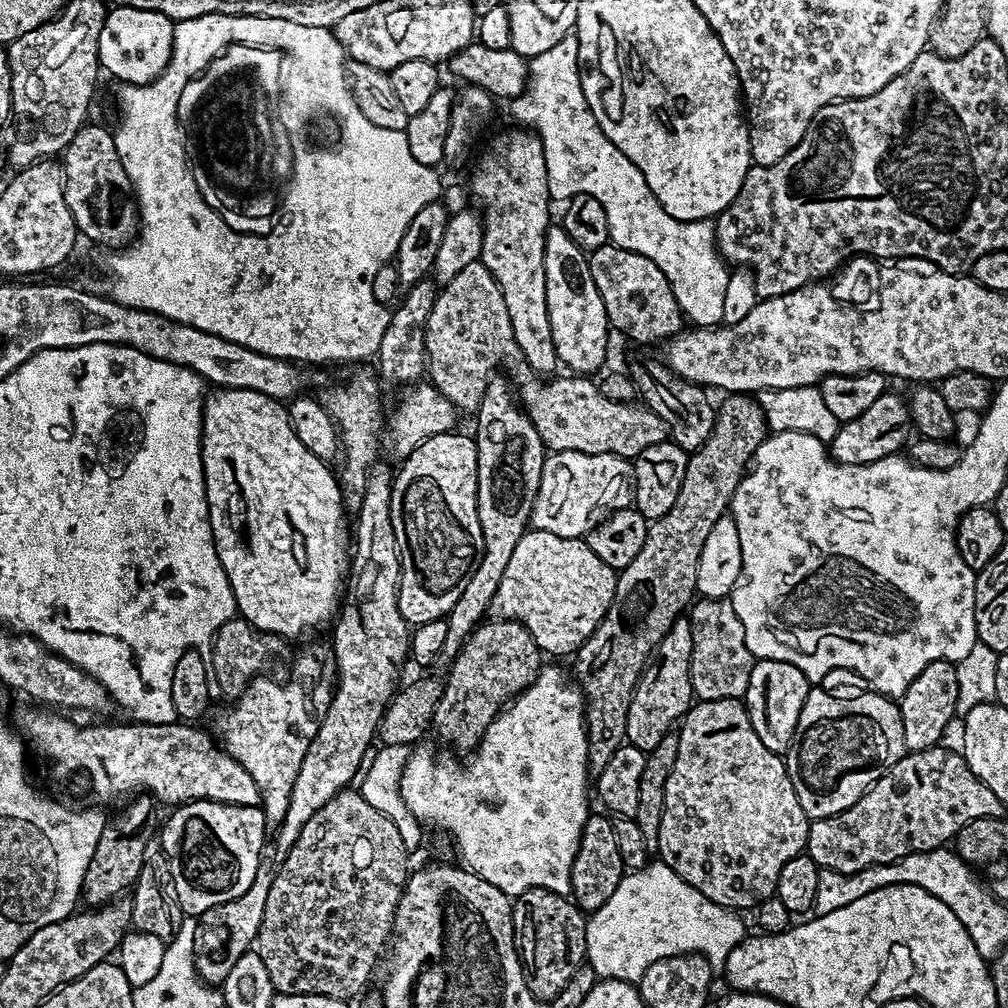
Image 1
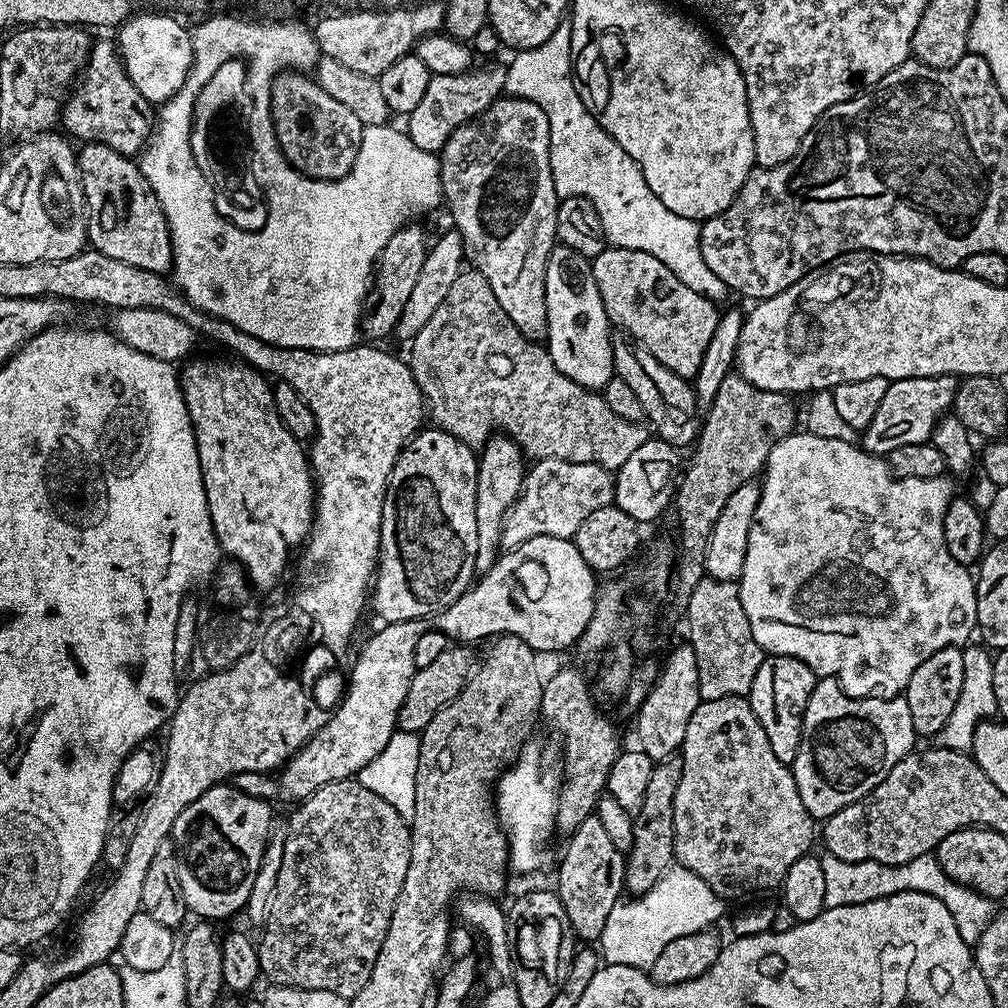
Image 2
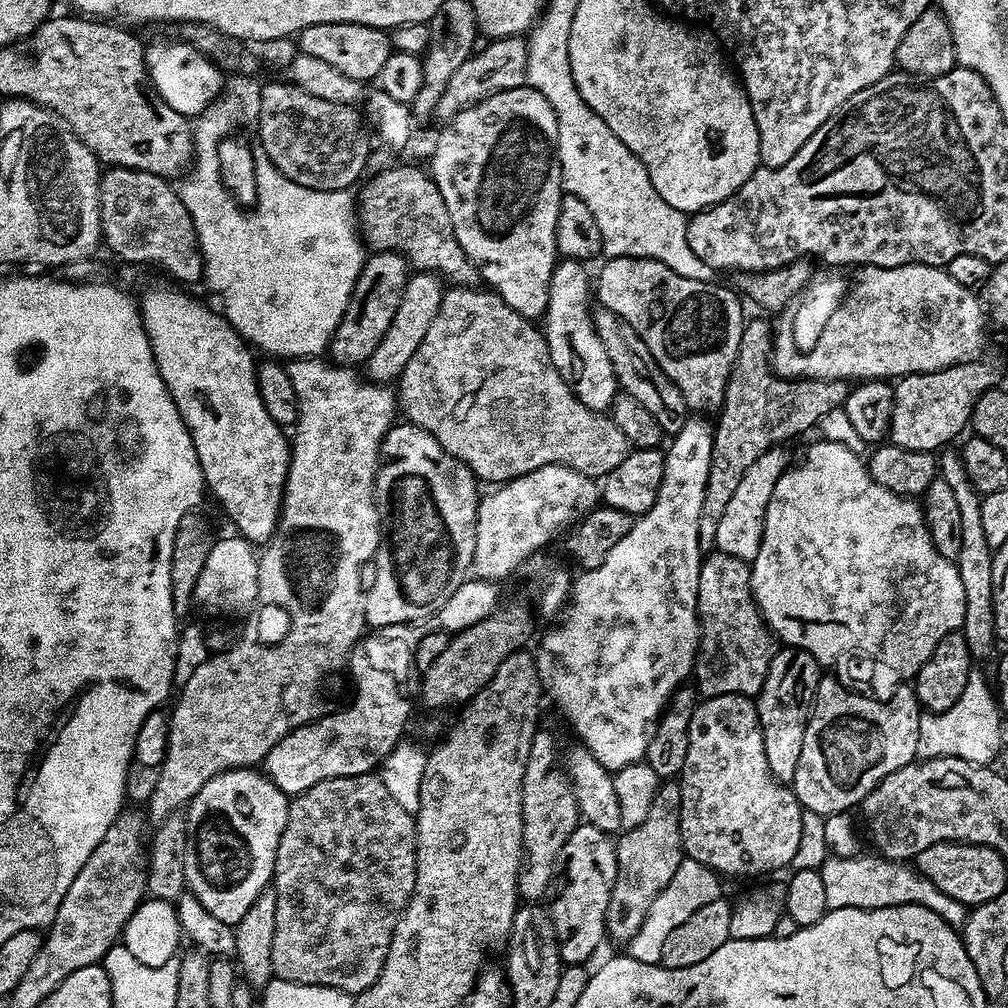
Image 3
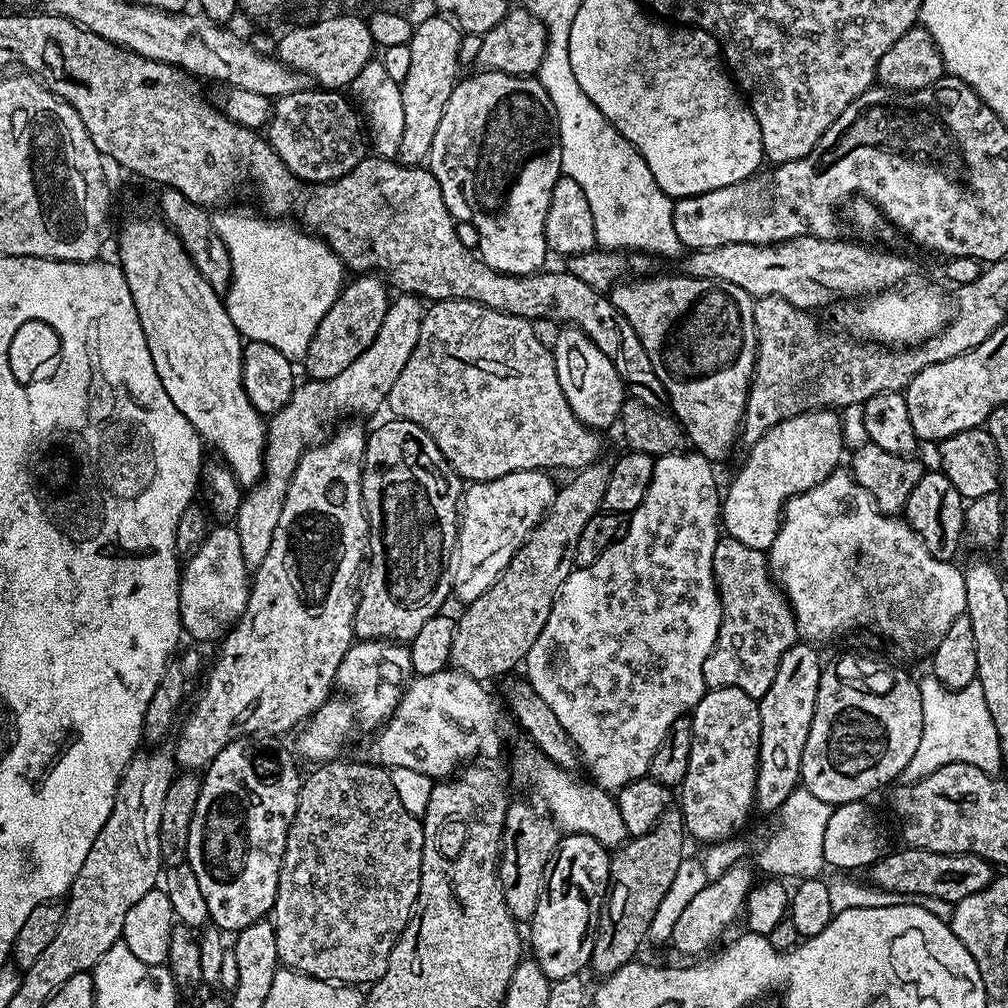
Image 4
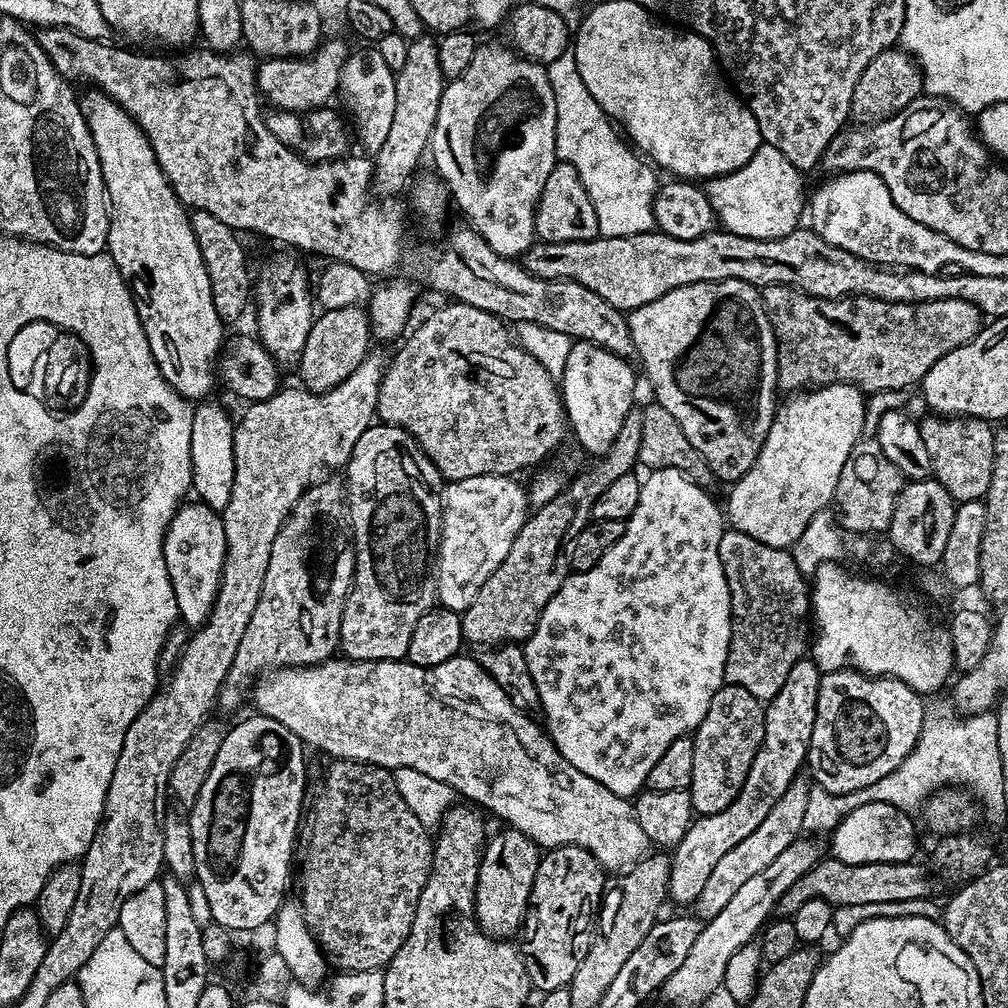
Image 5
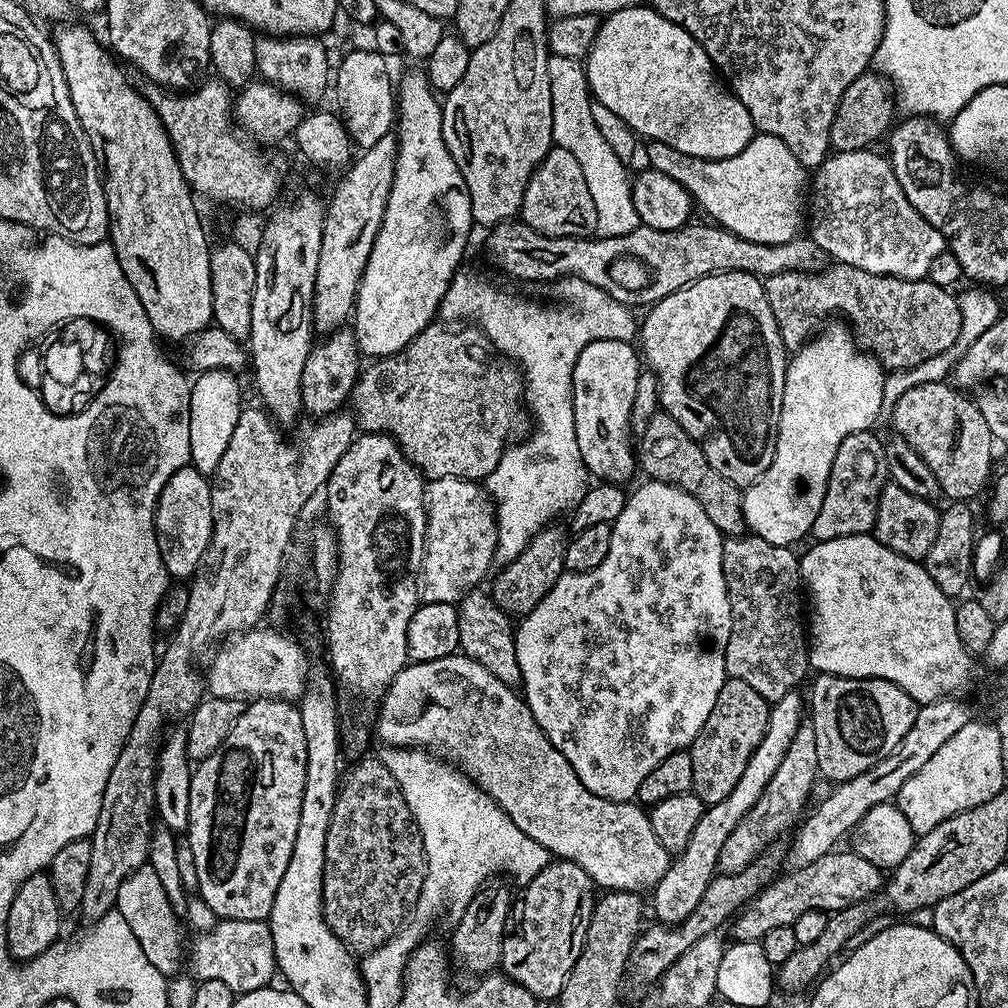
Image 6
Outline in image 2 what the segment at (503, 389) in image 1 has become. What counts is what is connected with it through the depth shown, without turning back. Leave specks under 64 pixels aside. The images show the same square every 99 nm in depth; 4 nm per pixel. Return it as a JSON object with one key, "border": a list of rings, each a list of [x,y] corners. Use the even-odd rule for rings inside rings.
{"border":[[[494,434],[479,449],[476,465],[476,521],[478,522],[478,554],[476,571],[483,574],[494,566],[496,557],[501,555],[500,535],[504,516],[514,506],[524,489],[526,457],[524,451],[503,434]],[[525,463],[525,464],[524,464]]]}

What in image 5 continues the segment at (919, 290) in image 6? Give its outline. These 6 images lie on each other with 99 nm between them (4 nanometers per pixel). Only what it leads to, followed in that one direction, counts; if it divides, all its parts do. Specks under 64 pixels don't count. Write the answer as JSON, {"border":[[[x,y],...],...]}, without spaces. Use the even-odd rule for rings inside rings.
{"border":[[[765,284],[762,288],[764,309],[776,339],[776,383],[784,394],[825,388],[827,384],[852,384],[865,394],[899,392],[911,384],[919,385],[924,375],[950,350],[968,344],[982,327],[978,306],[958,298],[931,300],[921,304],[903,304],[879,300],[873,296],[841,296],[839,300],[823,300],[808,296],[799,288],[781,284]]]}

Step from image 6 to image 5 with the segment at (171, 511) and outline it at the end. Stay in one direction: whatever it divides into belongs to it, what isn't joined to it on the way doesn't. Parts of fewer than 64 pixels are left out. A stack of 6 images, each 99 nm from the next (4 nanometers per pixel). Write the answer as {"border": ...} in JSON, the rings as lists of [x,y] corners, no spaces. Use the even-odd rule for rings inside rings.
{"border":[[[199,500],[187,501],[177,508],[163,538],[163,558],[167,577],[174,589],[179,619],[190,628],[208,620],[220,588],[226,552],[226,530],[223,515]]]}

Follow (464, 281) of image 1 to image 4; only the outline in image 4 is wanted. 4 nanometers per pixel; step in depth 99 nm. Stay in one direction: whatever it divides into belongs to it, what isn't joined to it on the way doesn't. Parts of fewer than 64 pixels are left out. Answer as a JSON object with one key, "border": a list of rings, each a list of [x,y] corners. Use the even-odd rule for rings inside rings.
{"border":[[[437,300],[425,311],[424,321],[422,322],[422,330],[418,334],[418,346],[414,346],[414,354],[410,354],[410,358],[406,361],[406,366],[402,369],[402,374],[398,374],[394,386],[390,389],[390,394],[386,401],[386,408],[395,419],[409,420],[418,426],[422,426],[422,430],[426,430],[426,434],[430,434],[430,438],[434,438],[434,446],[438,446],[438,450],[442,450],[442,454],[446,458],[446,462],[450,462],[453,470],[460,475],[461,481],[479,482],[482,480],[493,480],[494,478],[502,478],[506,474],[514,474],[515,472],[535,472],[537,470],[553,470],[552,468],[572,468],[571,470],[579,470],[592,464],[595,460],[601,459],[600,452],[600,436],[599,431],[586,428],[581,420],[574,414],[574,410],[570,410],[570,402],[566,402],[566,394],[562,394],[562,382],[558,382],[558,370],[556,369],[556,360],[552,357],[552,348],[544,345],[542,341],[536,337],[533,321],[523,320],[521,316],[511,316],[505,312],[499,312],[493,308],[487,308],[485,304],[479,304],[473,300]]]}

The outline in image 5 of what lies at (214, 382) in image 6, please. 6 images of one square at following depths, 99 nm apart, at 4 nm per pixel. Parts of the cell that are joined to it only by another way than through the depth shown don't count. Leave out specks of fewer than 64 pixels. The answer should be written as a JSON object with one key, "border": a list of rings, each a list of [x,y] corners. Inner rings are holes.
{"border":[[[200,402],[195,405],[190,430],[190,458],[192,459],[192,488],[198,500],[216,512],[223,513],[226,502],[230,502],[234,482],[234,431],[233,417],[224,413],[220,404]]]}

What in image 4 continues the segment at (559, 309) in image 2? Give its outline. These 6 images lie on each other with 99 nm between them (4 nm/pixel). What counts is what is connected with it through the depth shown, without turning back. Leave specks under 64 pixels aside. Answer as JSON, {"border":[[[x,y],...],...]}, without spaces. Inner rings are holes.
{"border":[[[564,326],[559,331],[552,348],[552,357],[556,360],[558,382],[562,382],[562,394],[566,394],[570,410],[574,410],[586,428],[605,430],[611,424],[613,427],[620,419],[620,411],[626,399],[626,385],[618,370],[614,370],[610,358],[606,358],[606,354],[602,354],[602,350],[590,342],[581,328]]]}

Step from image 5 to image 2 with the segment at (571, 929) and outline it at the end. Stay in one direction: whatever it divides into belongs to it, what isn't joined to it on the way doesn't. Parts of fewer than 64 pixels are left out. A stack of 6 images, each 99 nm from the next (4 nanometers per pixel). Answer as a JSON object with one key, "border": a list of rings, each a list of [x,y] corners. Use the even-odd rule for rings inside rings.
{"border":[[[593,814],[578,826],[568,837],[568,849],[560,860],[560,869],[556,872],[554,891],[566,910],[566,918],[573,932],[584,942],[599,941],[602,926],[610,918],[610,910],[621,899],[625,891],[624,861],[625,853],[614,850],[614,842],[606,835],[602,822]]]}

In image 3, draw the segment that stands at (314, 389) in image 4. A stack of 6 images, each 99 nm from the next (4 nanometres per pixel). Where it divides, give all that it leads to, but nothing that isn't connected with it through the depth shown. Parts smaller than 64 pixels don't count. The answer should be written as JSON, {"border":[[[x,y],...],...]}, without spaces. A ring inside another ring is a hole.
{"border":[[[417,271],[409,275],[402,294],[402,302],[398,302],[398,310],[394,310],[390,330],[386,330],[382,342],[378,342],[374,354],[370,354],[370,358],[366,361],[367,379],[373,382],[392,382],[399,377],[406,362],[414,358],[414,350],[422,346],[422,338],[426,338],[426,330],[430,330],[430,322],[434,322],[434,314],[438,314],[438,306],[442,302],[445,291],[441,277],[435,272]]]}

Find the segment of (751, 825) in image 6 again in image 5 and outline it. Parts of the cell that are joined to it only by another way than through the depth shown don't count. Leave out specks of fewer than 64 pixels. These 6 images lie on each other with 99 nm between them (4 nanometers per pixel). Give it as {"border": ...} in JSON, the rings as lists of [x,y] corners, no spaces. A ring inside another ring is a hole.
{"border":[[[804,774],[798,775],[796,780],[790,782],[786,794],[782,794],[782,798],[778,798],[778,802],[774,802],[770,814],[766,814],[766,818],[760,823],[758,830],[754,830],[754,834],[750,834],[747,838],[742,838],[742,842],[738,842],[738,846],[730,846],[730,850],[726,850],[724,857],[710,873],[710,879],[707,880],[702,894],[698,894],[696,899],[694,912],[701,921],[706,922],[710,918],[714,918],[714,914],[718,914],[718,910],[722,910],[722,906],[726,906],[726,902],[733,898],[745,881],[749,881],[754,874],[761,873],[766,866],[770,866],[770,862],[774,862],[774,858],[778,858],[778,854],[782,854],[782,850],[786,850],[786,846],[801,839],[804,830],[803,818],[806,802],[808,802],[811,788],[809,777]]]}

